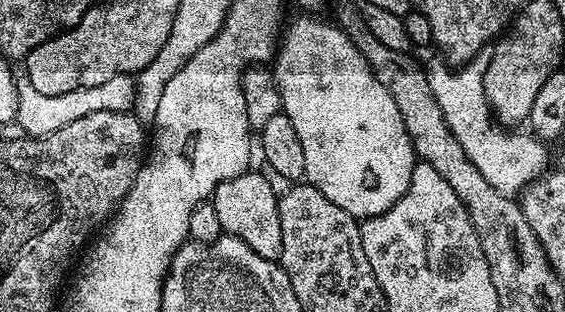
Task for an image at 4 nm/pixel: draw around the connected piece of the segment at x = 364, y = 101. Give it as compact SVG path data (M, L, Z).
M319 16L299 17L292 22L290 19L282 31L273 59L273 73L283 101L282 113L289 116L305 152L306 181L356 220L381 216L405 196L417 161L405 120L401 120L393 96L389 96L381 80L373 76L365 56L361 56L344 30L322 22L325 20Z

